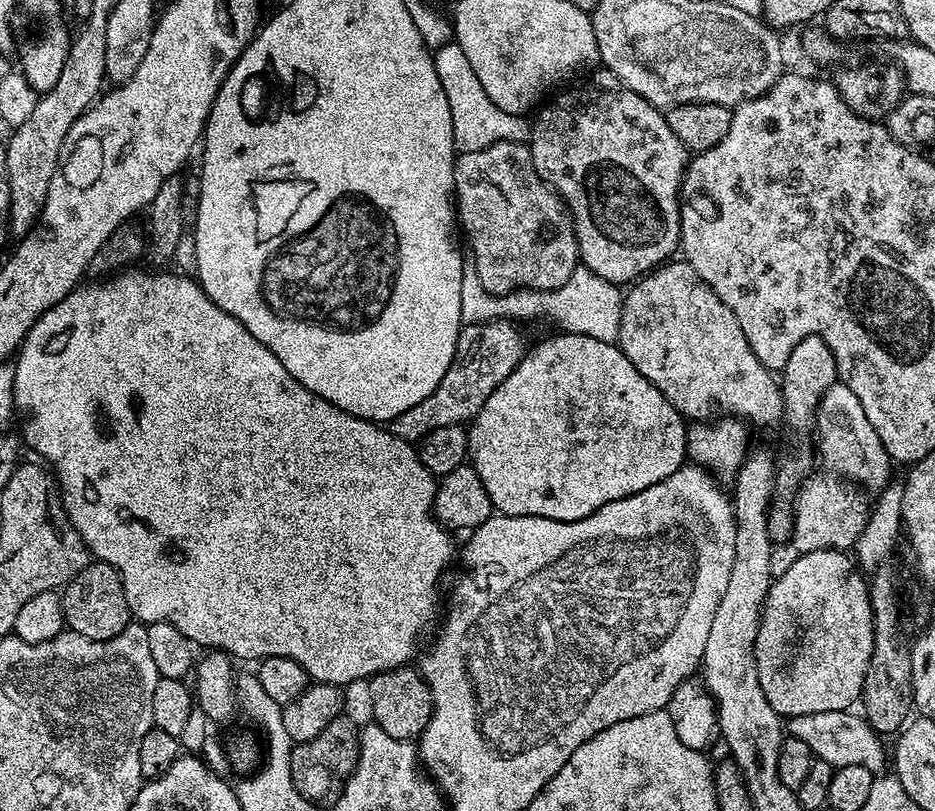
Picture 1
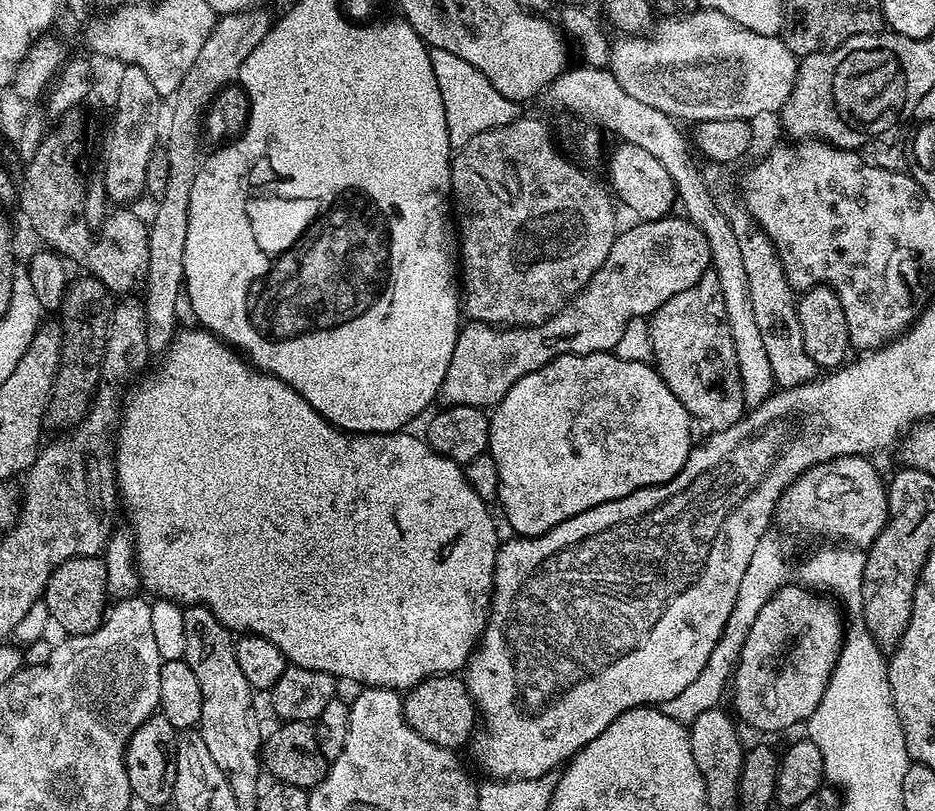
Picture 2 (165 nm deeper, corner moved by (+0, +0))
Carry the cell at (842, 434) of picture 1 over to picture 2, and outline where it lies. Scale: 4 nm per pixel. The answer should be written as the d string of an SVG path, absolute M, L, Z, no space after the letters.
M705 163L701 167L703 180L708 185L714 186L716 204L726 214L734 234L738 238L738 250L742 250L742 266L746 266L748 278L748 289L750 290L750 302L754 306L754 318L758 321L758 330L762 334L762 343L766 346L766 355L770 357L770 370L774 370L774 378L780 388L790 388L793 384L804 384L808 380L815 380L818 376L818 365L810 354L806 354L806 348L802 346L802 322L798 322L796 305L798 303L797 293L788 285L788 279L784 277L784 264L780 261L780 255L772 244L772 239L763 232L752 219L747 208L731 192L732 184L728 175L723 174L724 168L721 164Z

